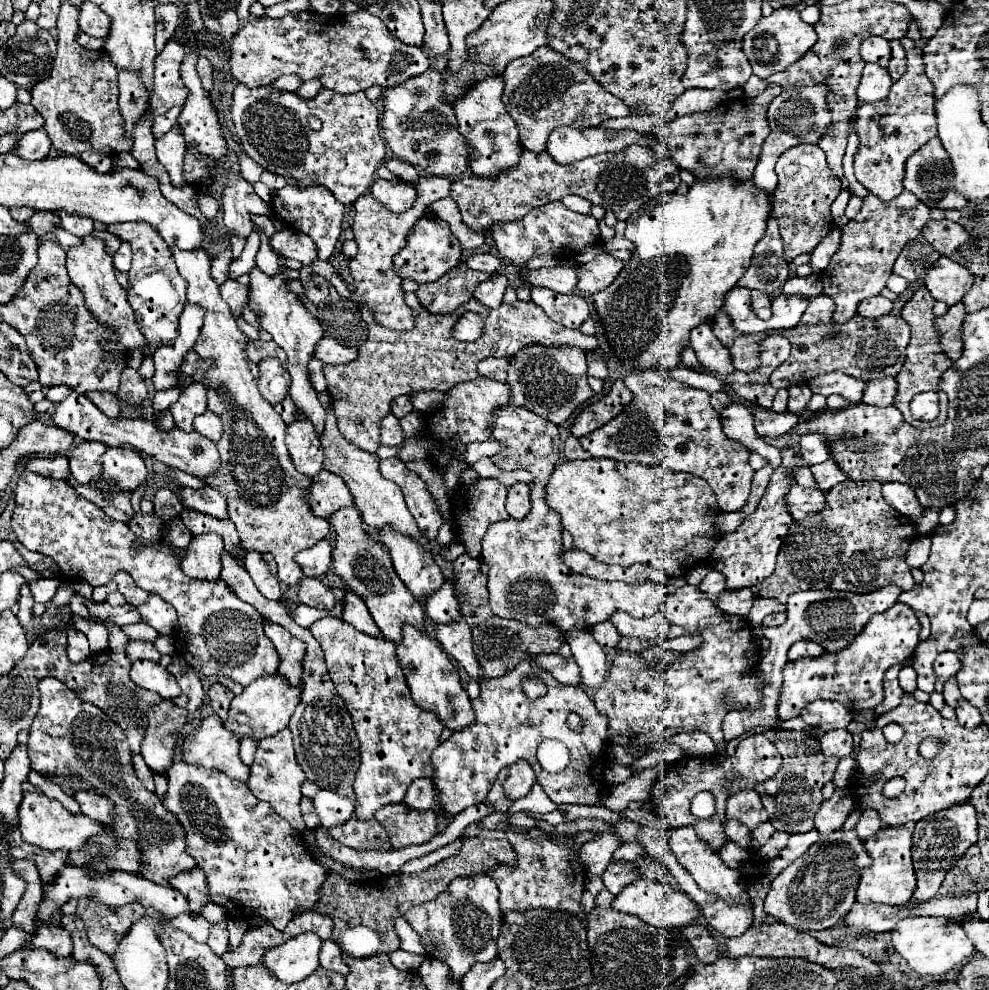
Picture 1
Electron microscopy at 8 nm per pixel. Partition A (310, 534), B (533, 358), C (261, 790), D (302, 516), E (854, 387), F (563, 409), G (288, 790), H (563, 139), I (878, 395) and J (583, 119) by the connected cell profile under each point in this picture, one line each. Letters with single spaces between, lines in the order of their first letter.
A D
B F
C G
E
H
I
J

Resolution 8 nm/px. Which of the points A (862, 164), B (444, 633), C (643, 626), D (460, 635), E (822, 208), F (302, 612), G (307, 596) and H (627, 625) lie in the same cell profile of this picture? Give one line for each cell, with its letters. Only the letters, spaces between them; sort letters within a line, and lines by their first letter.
A
B D
C H
E
F
G

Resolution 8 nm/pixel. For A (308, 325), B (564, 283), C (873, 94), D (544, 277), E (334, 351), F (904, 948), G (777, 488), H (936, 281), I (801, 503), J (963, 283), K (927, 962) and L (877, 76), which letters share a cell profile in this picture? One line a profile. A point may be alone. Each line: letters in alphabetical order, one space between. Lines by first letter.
A
B D
C L
E
F K
G
H J
I

